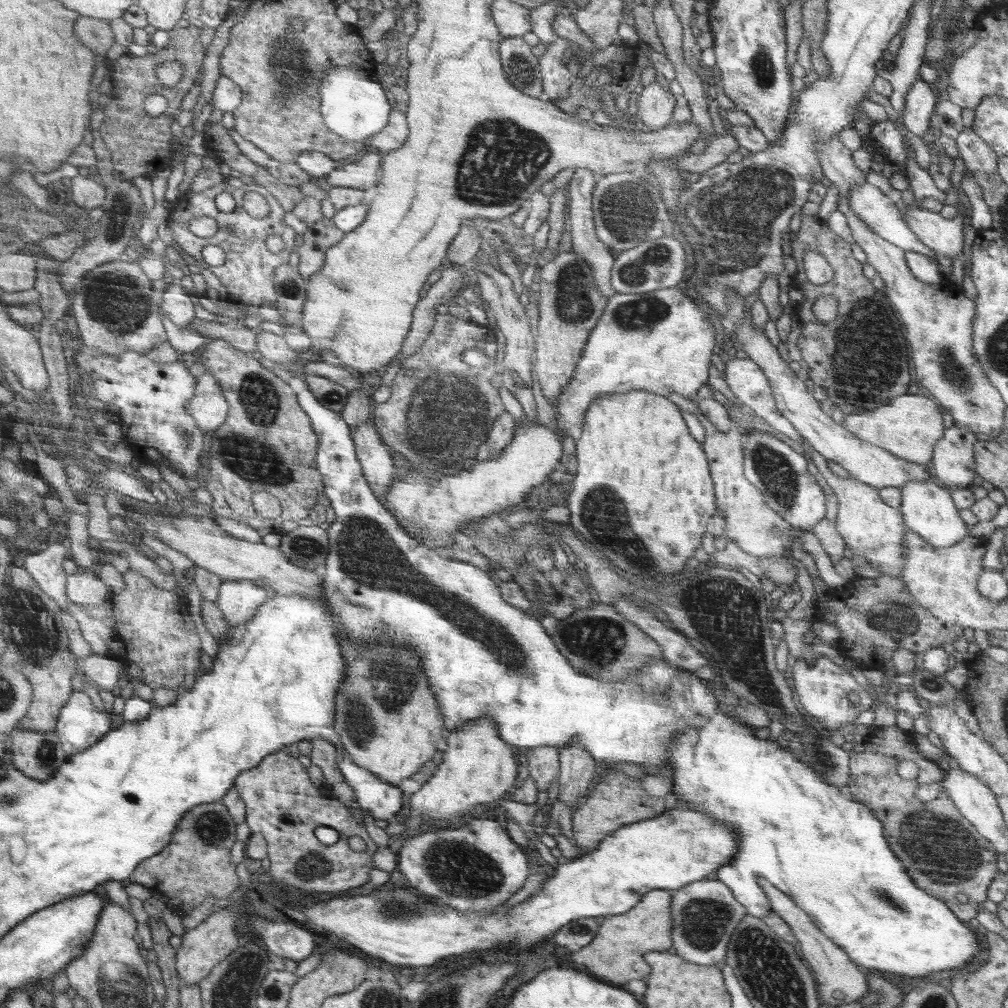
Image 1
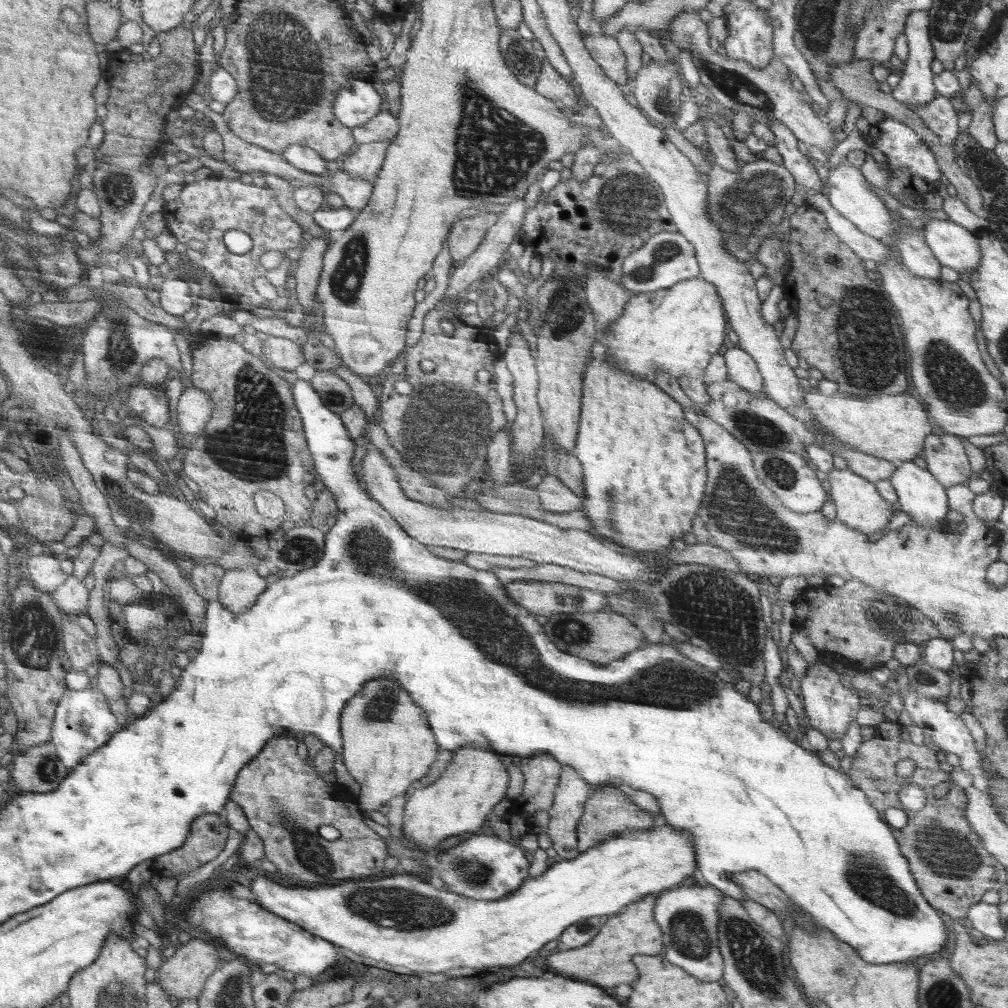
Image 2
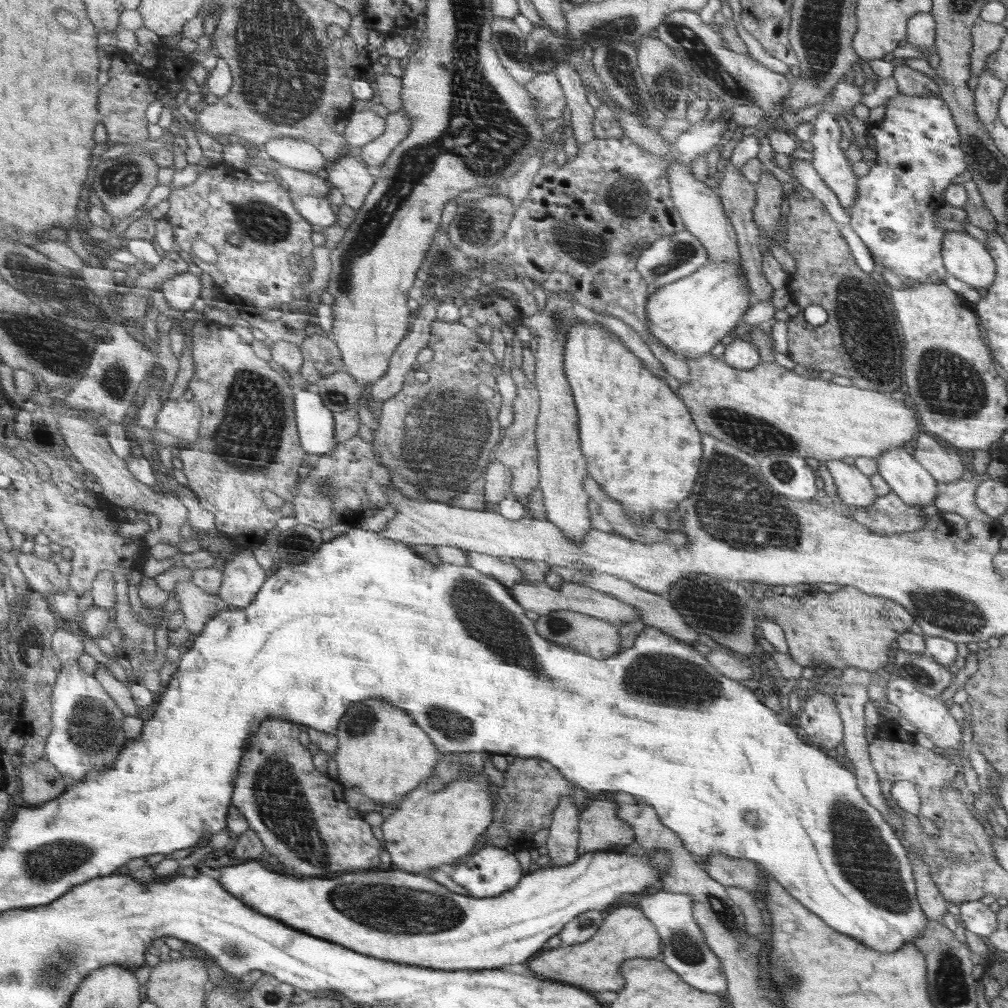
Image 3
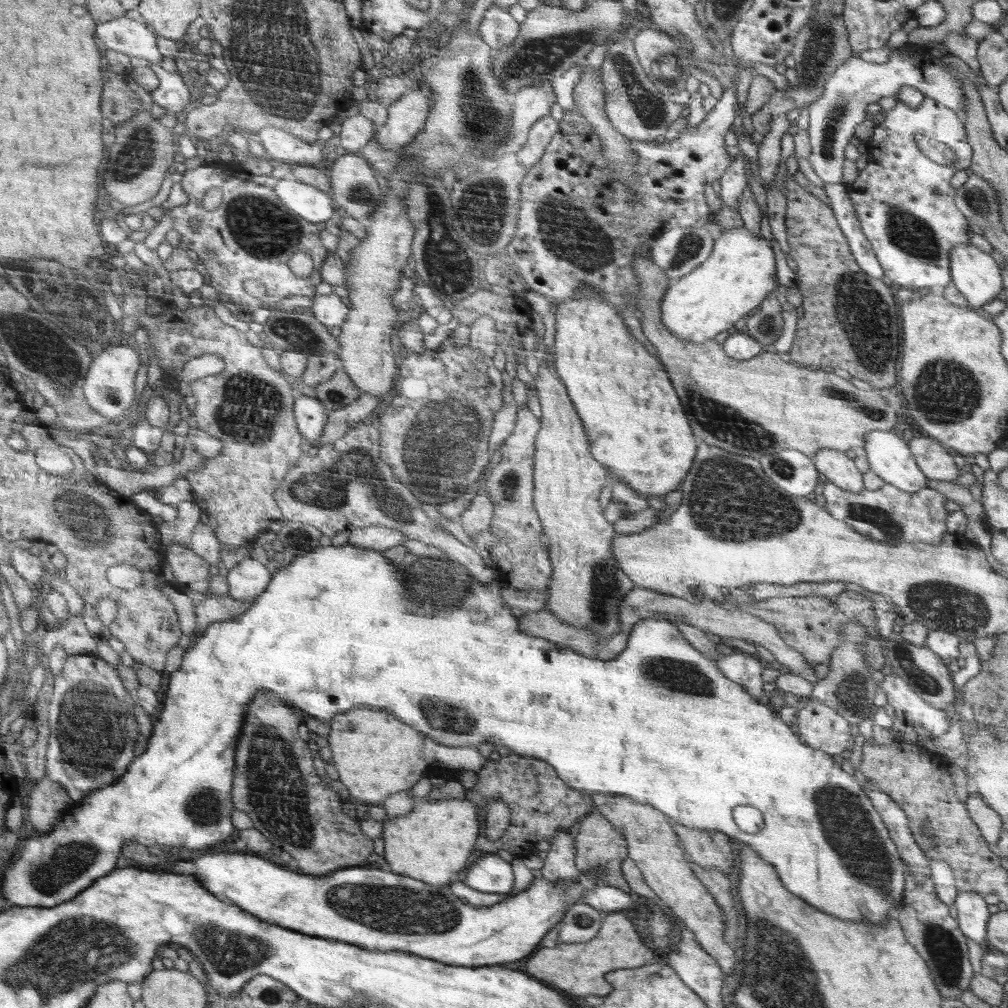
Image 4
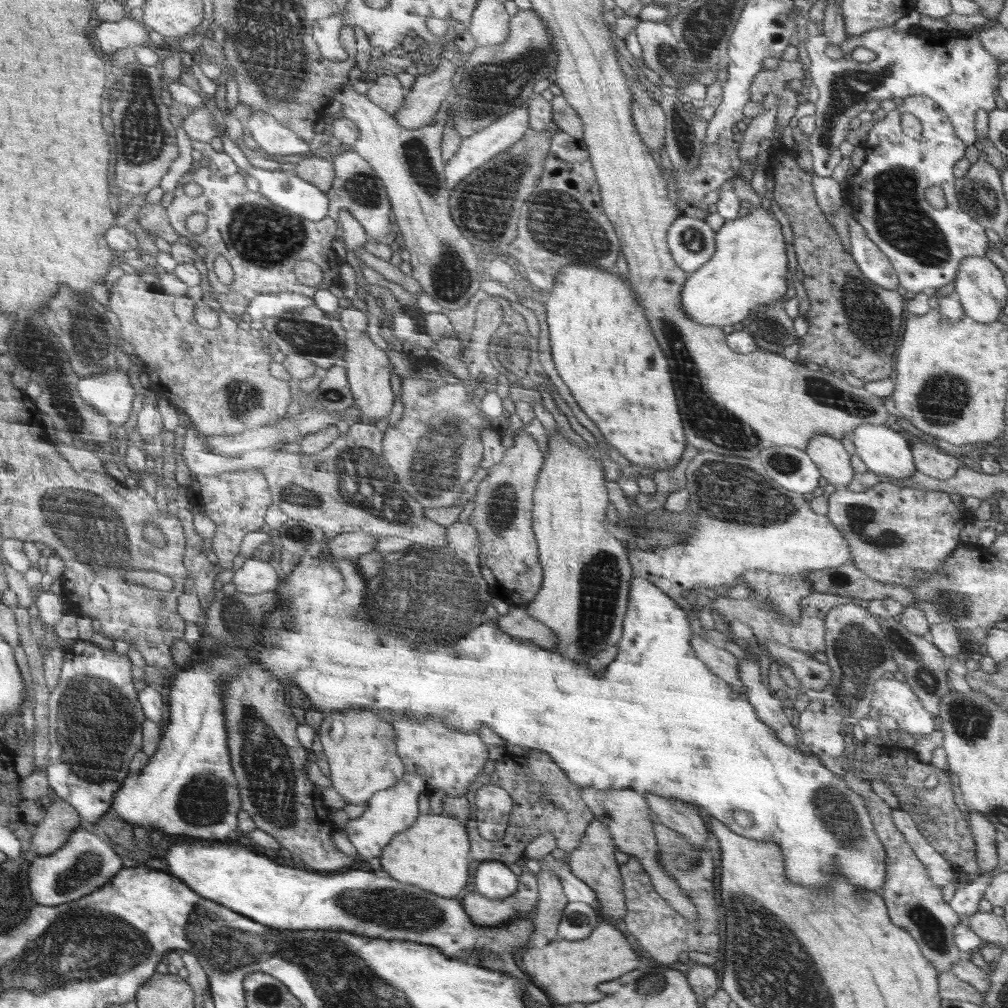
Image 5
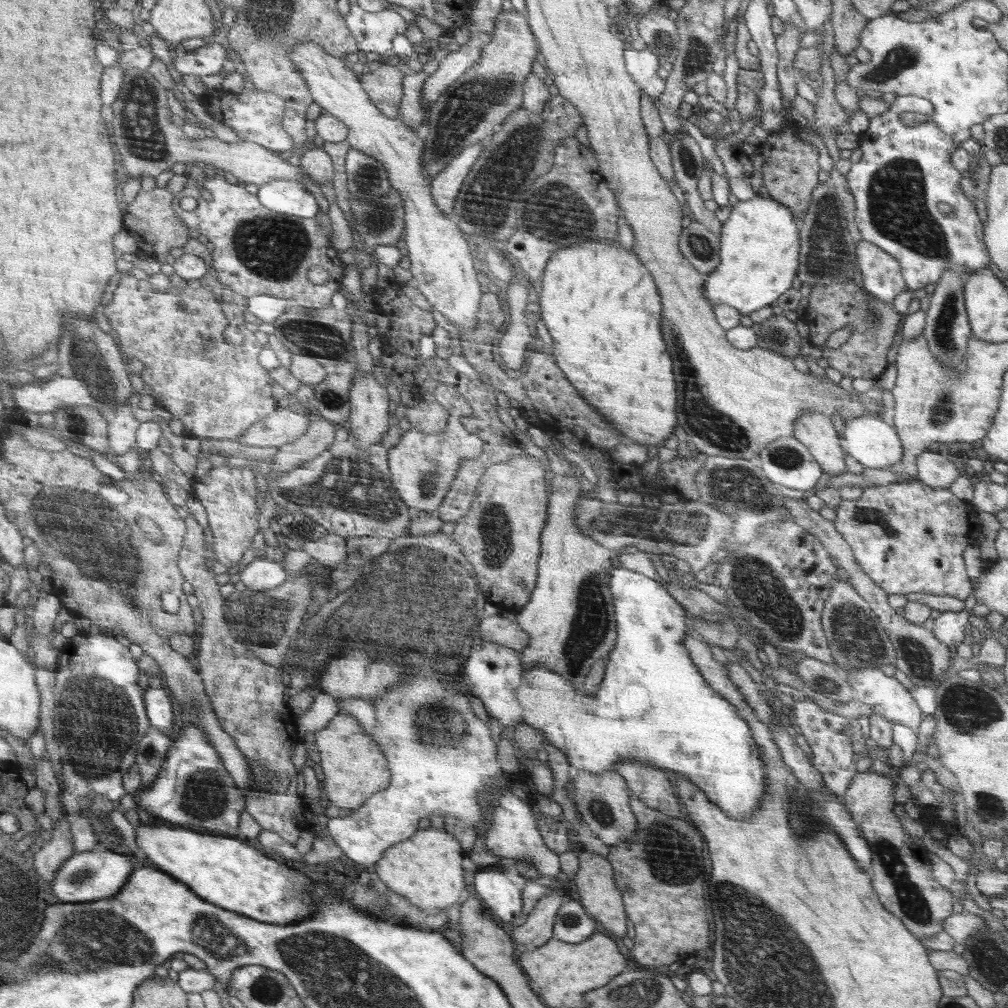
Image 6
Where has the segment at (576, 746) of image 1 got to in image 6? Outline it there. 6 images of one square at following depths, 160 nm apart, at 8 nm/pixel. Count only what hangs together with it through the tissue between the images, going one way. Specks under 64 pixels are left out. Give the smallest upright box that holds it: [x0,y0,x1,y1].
[513,888,564,946]

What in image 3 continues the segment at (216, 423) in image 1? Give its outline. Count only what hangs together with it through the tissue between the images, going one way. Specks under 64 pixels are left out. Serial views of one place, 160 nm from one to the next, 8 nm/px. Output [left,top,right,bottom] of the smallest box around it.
[157,399,204,442]

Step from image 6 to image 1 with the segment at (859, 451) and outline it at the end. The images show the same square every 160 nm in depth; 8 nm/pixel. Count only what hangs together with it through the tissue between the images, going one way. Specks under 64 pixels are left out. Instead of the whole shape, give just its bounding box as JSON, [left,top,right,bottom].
[900,480,966,547]

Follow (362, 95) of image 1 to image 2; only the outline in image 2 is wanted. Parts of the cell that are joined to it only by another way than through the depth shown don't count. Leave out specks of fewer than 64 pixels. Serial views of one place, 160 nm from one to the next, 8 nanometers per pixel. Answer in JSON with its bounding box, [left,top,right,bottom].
[334,79,382,129]

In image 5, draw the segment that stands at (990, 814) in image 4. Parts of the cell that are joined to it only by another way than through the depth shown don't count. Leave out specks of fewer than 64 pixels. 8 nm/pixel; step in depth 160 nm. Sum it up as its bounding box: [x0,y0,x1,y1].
[969,809,1000,876]

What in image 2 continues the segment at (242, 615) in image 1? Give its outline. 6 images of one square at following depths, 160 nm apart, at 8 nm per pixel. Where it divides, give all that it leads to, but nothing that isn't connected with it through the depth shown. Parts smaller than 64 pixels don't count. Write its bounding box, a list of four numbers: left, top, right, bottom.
[218,564,269,614]

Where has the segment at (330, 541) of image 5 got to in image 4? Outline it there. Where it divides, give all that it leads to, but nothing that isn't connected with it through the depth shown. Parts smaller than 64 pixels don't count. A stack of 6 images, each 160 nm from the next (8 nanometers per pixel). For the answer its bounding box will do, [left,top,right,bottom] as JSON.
[344,525,408,551]

